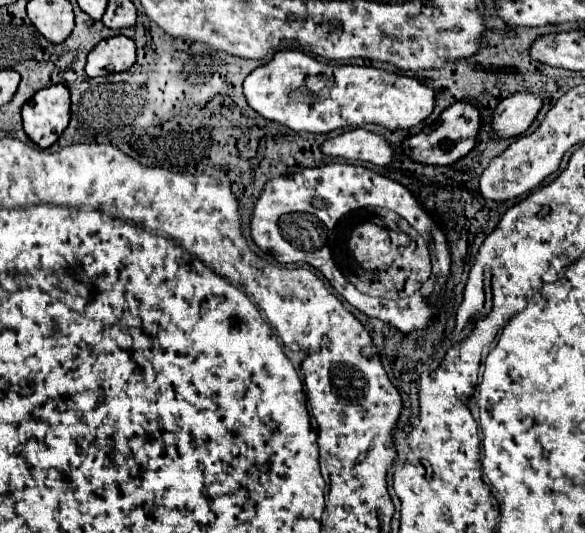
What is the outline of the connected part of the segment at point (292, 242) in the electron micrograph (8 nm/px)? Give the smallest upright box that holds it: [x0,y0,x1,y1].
[250,164,450,332]

